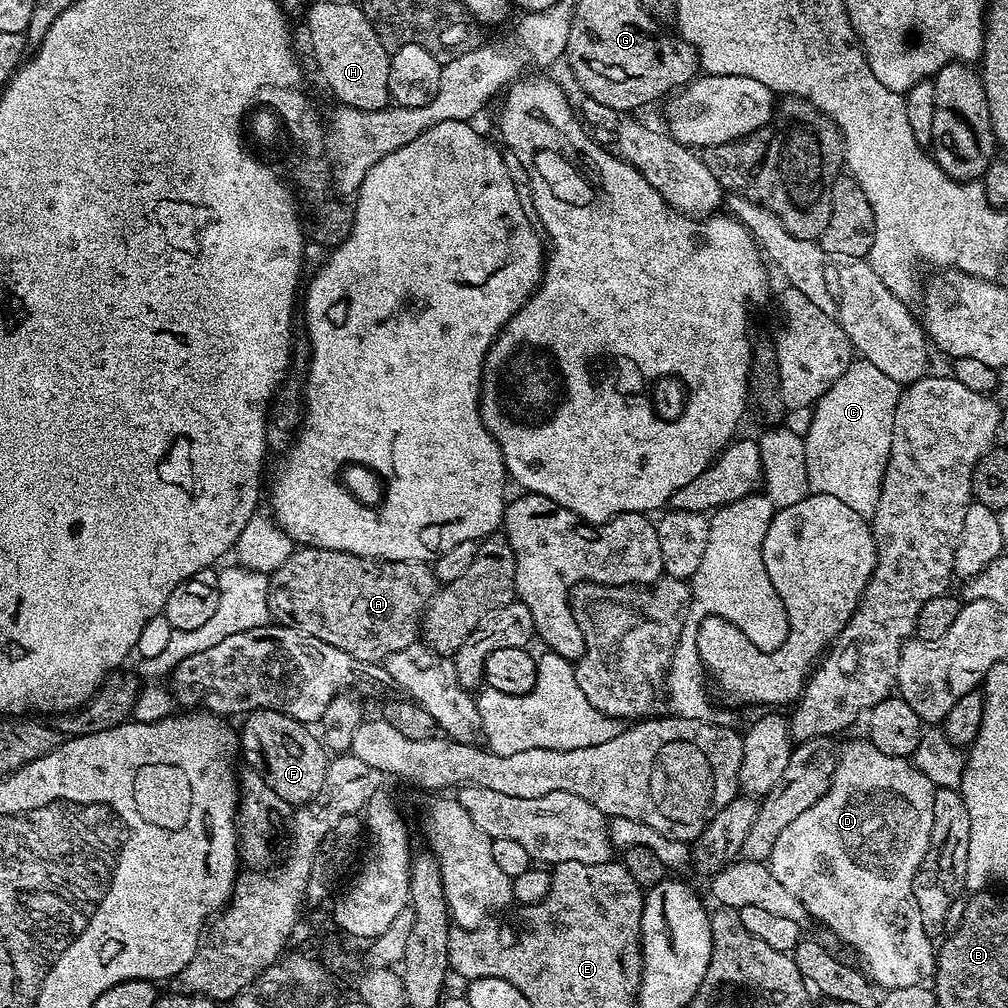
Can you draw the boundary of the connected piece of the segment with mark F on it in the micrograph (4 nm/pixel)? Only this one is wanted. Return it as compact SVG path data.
M261 708L249 711L247 716L242 728L238 730L238 748L241 757L244 756L251 768L260 776L263 784L282 801L292 804L291 806L308 804L322 788L328 761L327 752L318 744L318 740L314 738L307 725L298 723L288 715Z

